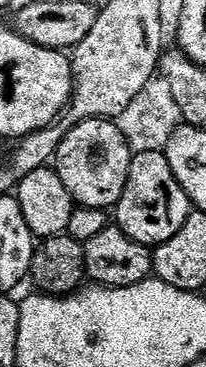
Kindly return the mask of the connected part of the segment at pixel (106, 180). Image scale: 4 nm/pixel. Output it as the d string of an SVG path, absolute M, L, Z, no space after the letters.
M87 119L74 124L55 151L53 170L61 177L65 189L80 208L114 208L127 184L133 147L115 121Z

